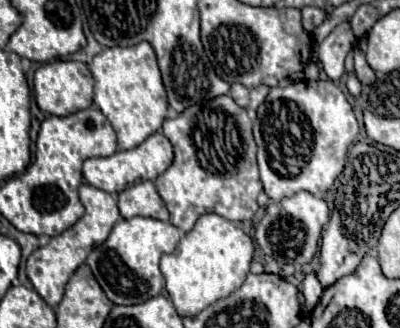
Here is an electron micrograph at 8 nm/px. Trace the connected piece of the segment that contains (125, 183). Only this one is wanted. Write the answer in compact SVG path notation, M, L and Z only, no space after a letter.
M156 132L156 134L148 136L140 146L136 146L128 152L120 150L106 158L88 158L84 162L82 174L90 186L100 188L110 194L120 194L122 190L126 190L134 184L140 184L144 180L156 180L160 174L164 174L168 170L172 160L174 160L174 148L172 148L170 140L162 132Z

